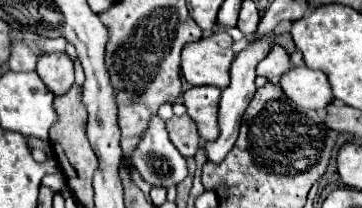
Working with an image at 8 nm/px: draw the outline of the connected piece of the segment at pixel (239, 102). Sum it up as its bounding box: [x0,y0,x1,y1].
[205,32,275,162]

